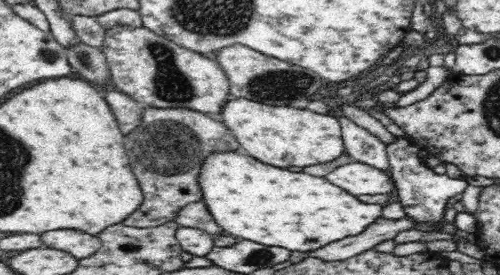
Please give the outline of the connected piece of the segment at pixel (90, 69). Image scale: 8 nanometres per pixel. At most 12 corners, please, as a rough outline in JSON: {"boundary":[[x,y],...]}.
{"boundary":[[80,42],[68,50],[72,69],[88,81],[110,79],[104,52]]}

